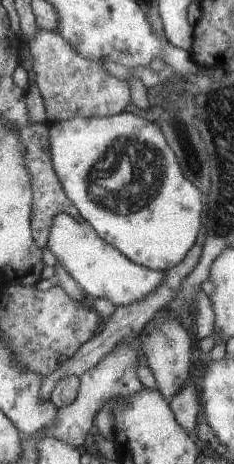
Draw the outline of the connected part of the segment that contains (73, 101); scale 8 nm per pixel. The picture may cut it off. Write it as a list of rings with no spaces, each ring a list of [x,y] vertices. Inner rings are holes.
[[[38,28],[37,36],[34,39],[27,41],[22,35],[20,40],[22,45],[28,44],[31,50],[35,82],[40,90],[41,98],[43,98],[49,122],[60,123],[77,117],[110,117],[131,107],[132,96],[128,80],[119,80],[109,75],[105,69],[103,70],[98,61],[90,61],[79,56],[59,33]]]

